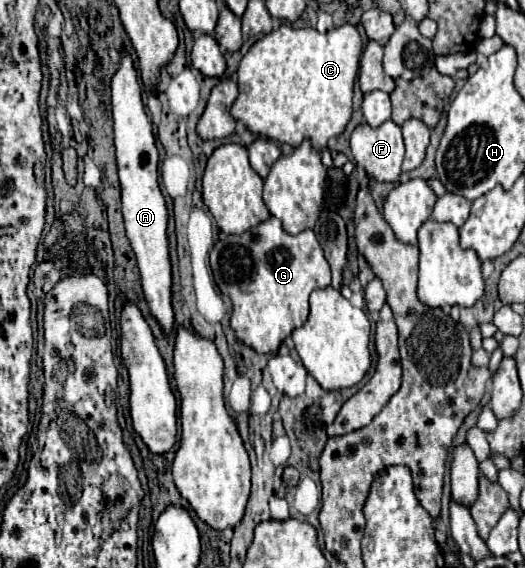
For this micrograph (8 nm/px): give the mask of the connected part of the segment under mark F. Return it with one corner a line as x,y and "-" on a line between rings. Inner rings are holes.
385,121
379,129
359,125
351,135
351,153
371,179
381,183
397,181
405,153
401,127
393,121

